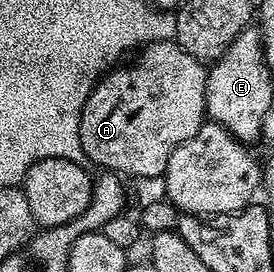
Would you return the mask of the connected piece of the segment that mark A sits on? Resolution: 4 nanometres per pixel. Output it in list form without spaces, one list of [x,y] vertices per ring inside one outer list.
[[[174,39],[158,40],[138,49],[132,64],[116,66],[95,85],[81,114],[81,146],[88,161],[100,164],[111,174],[162,177],[173,150],[193,138],[205,123],[205,82],[207,68],[204,61],[193,58],[175,43]]]

